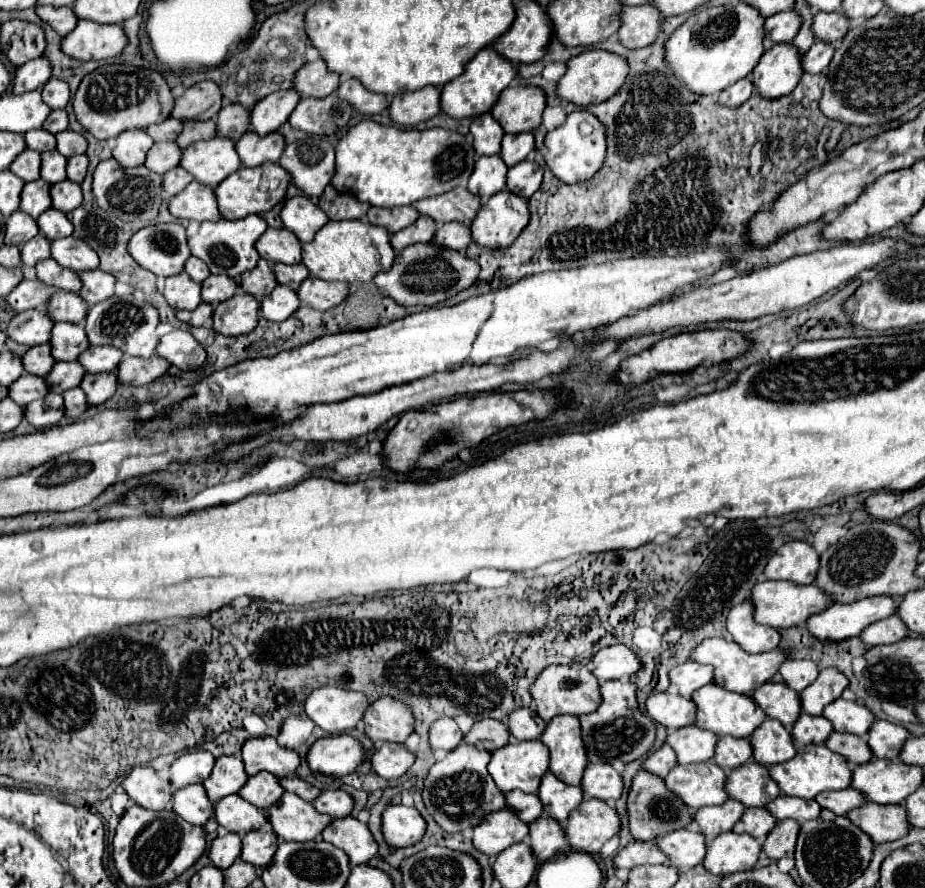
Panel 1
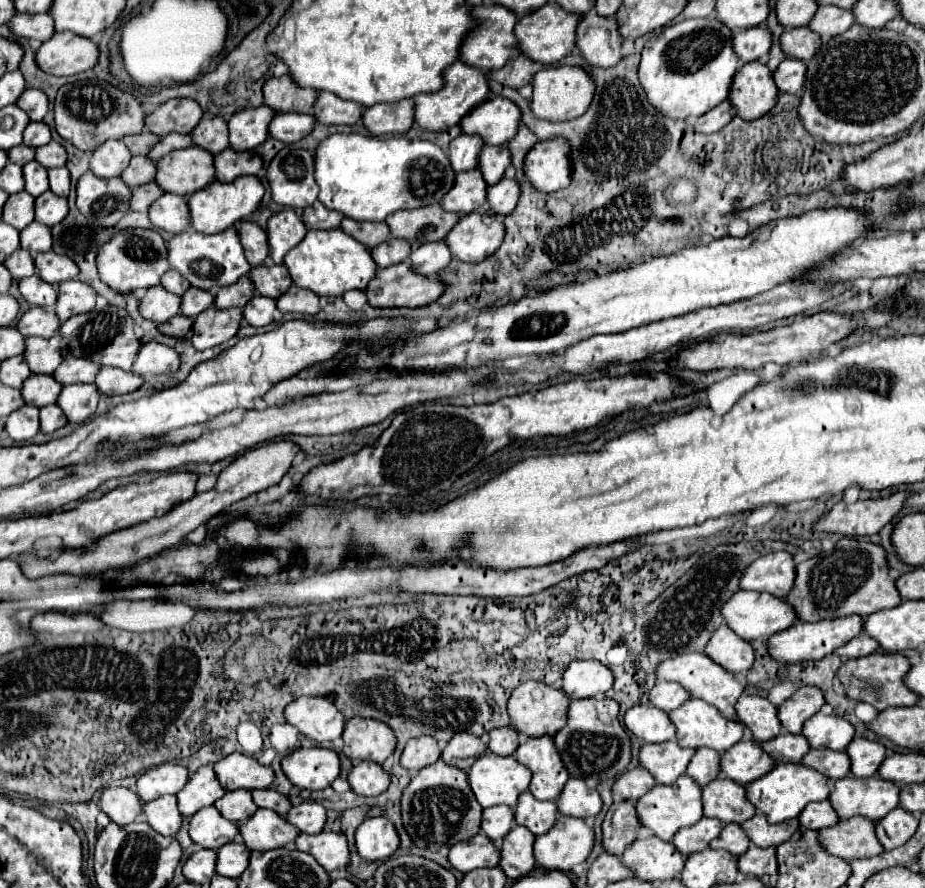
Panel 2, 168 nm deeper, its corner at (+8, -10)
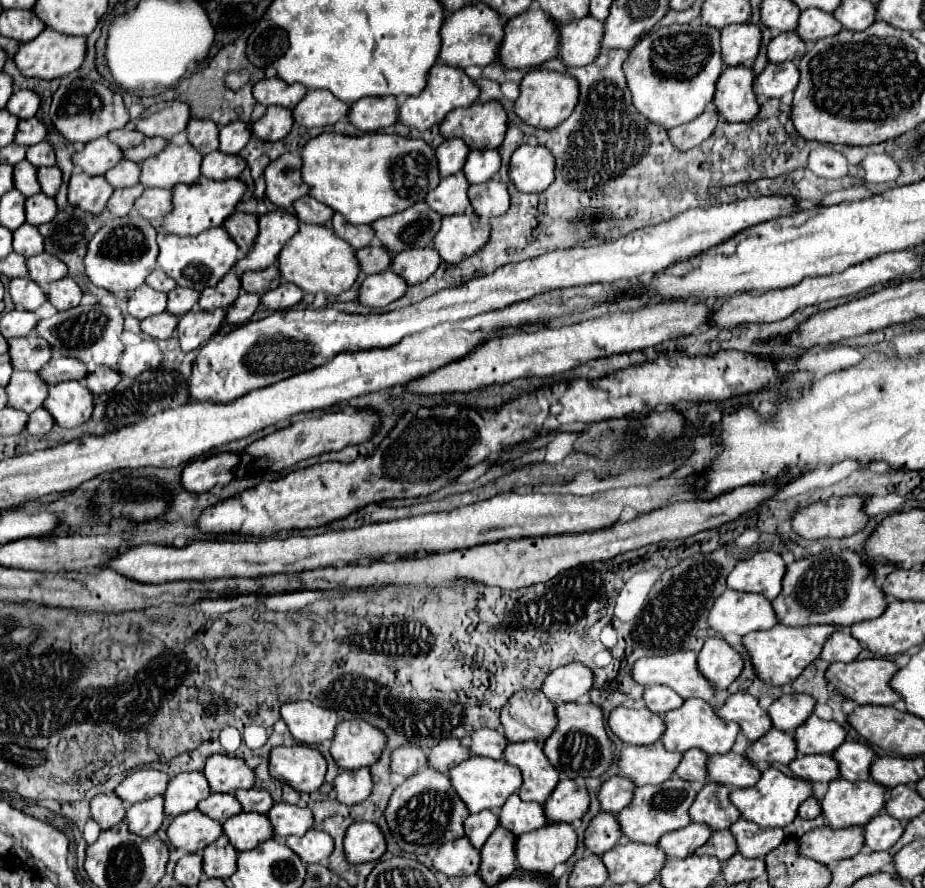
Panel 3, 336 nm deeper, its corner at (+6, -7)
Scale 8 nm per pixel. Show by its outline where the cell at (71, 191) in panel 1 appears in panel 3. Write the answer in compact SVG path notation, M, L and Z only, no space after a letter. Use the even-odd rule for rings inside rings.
M39 192L31 198L27 198L25 214L27 214L27 222L33 226L47 224L49 220L53 220L57 216L57 202L55 202L55 198Z

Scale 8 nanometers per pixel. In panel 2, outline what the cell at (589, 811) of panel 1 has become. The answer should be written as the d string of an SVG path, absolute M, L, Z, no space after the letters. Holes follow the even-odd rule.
M559 817L547 833L535 837L535 863L547 871L569 871L587 859L593 843L593 827L583 819Z

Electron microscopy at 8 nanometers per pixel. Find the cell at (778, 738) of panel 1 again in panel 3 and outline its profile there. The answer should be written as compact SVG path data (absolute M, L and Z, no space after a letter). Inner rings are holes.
M727 752L727 754L715 754L709 756L707 764L709 780L725 784L729 788L749 788L757 784L761 772L751 760L747 760L745 754Z

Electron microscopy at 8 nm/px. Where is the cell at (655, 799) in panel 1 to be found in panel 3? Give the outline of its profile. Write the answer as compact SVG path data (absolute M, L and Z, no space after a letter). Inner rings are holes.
M601 812L597 814L587 832L585 832L585 846L603 856L603 852L609 852L611 848L615 848L615 844L623 838L623 832L621 832L621 826L617 822L617 816L609 814L609 812Z

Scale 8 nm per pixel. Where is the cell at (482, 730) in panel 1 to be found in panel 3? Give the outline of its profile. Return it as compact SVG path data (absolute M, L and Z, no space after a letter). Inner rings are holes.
M443 738L437 746L431 748L429 766L447 774L453 766L461 764L467 758L471 758L471 752L467 746L461 744L459 738Z

